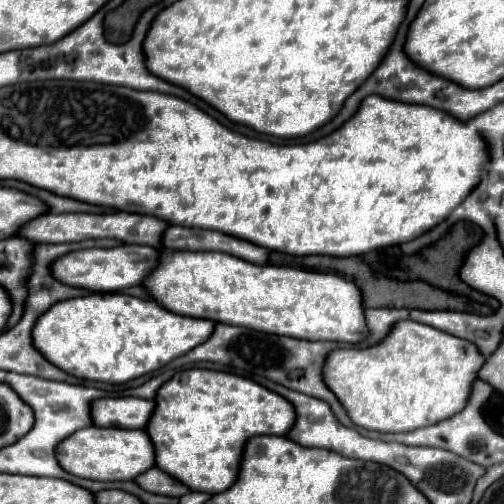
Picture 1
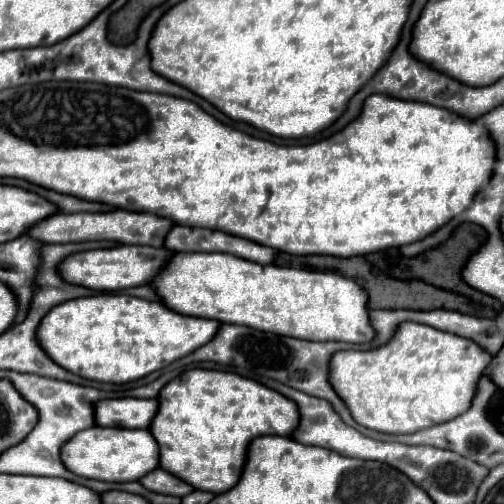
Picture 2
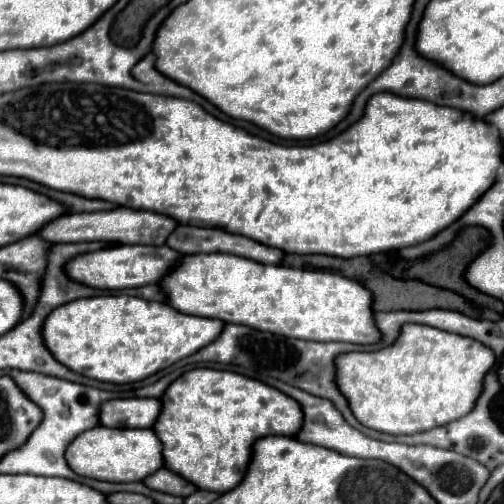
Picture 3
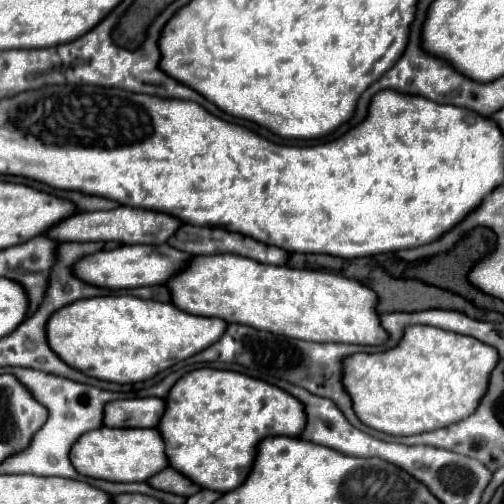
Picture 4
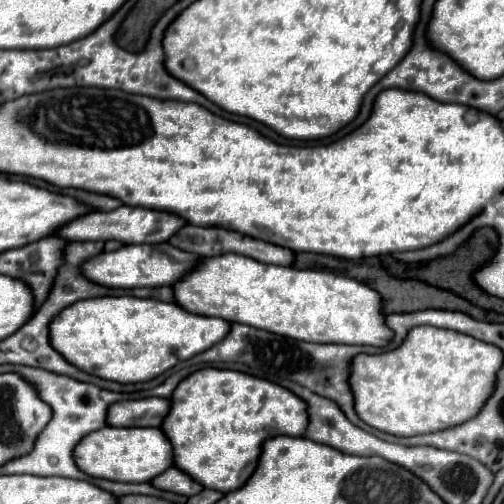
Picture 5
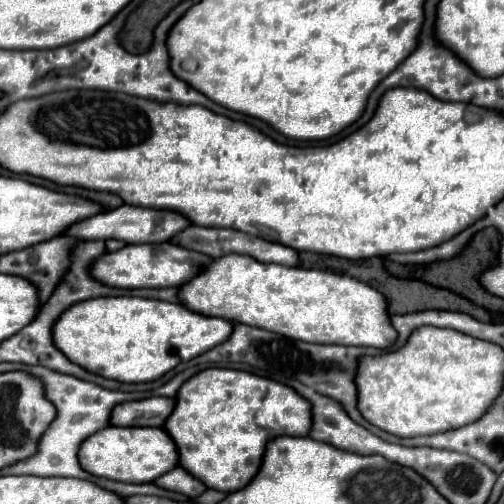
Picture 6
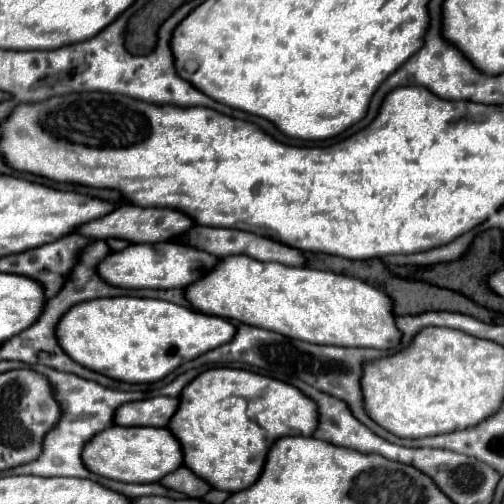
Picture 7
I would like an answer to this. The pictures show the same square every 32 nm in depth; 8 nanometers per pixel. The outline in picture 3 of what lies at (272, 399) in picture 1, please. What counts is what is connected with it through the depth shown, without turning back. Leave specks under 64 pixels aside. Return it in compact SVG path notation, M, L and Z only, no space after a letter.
M194 368L176 378L160 398L162 410L152 426L162 442L164 468L178 472L200 490L224 494L240 484L250 462L252 444L270 434L294 436L302 424L296 400L264 382L236 372Z

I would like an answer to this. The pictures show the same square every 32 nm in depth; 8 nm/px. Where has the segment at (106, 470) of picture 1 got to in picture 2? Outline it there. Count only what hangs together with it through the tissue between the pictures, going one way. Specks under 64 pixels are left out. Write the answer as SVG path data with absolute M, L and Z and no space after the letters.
M96 426L86 428L84 432L78 432L74 440L68 440L60 450L60 458L76 476L104 482L132 482L158 466L158 444L148 430Z

